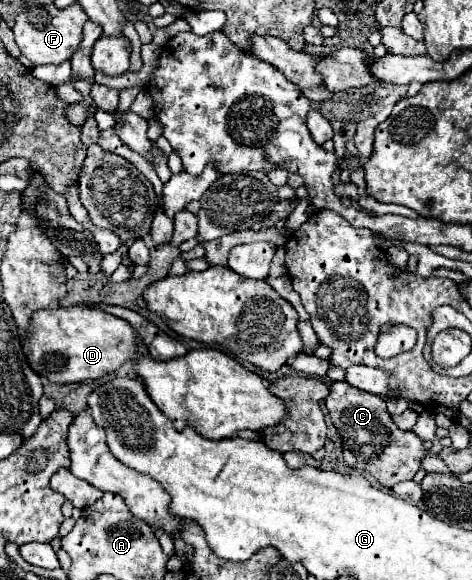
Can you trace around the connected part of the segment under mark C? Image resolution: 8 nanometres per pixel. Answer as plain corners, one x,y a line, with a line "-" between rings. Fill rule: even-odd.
334,381
330,383
330,393
324,399
324,405
342,437
346,465
372,475
386,489
394,487
400,481
410,481
420,469
422,457
430,453
424,449
422,439
416,433
400,431
392,423
386,411
386,401
380,395
364,393
348,385
346,381

